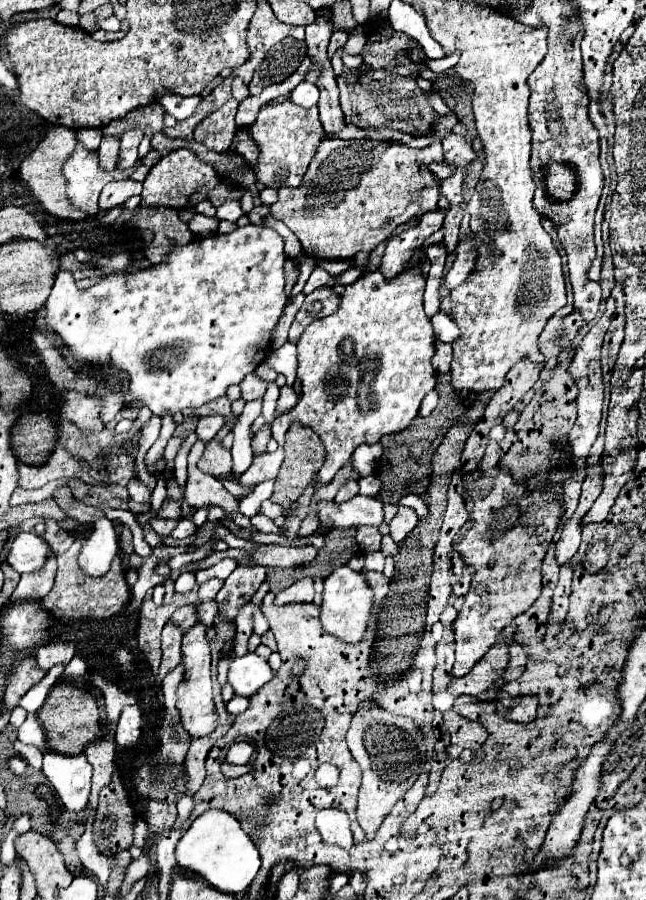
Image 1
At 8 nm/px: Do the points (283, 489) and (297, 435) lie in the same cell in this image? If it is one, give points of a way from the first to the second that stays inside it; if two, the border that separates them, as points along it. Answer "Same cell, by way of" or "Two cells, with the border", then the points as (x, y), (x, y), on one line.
Same cell, by way of (298, 465)

